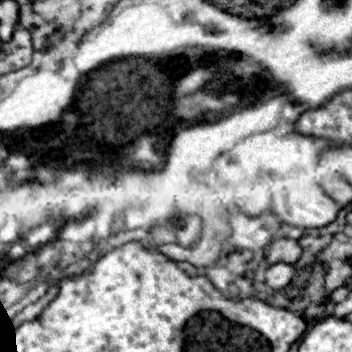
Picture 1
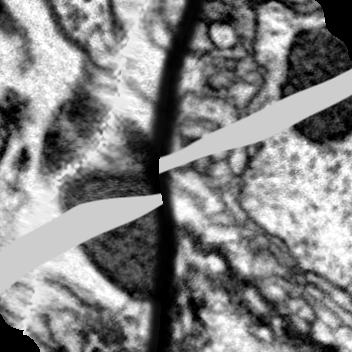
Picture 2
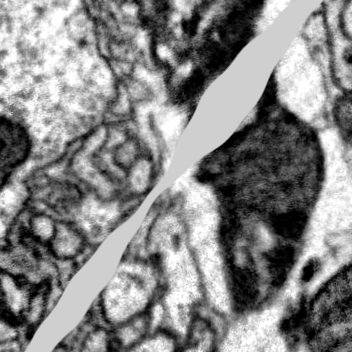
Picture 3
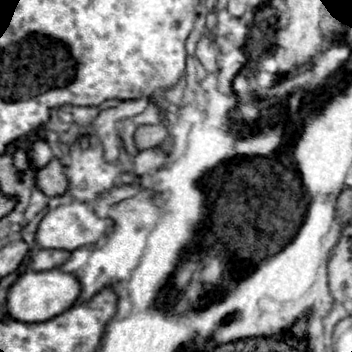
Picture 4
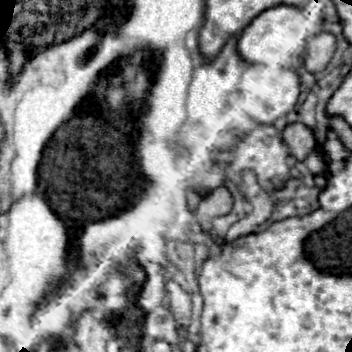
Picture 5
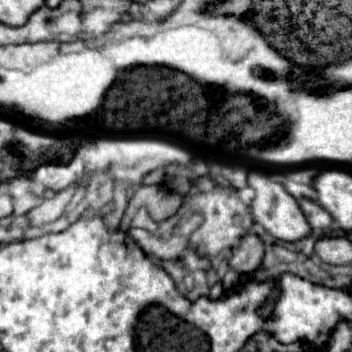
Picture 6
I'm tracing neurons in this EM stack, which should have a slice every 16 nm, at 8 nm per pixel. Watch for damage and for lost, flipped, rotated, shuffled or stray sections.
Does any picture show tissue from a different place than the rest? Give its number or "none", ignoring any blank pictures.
none

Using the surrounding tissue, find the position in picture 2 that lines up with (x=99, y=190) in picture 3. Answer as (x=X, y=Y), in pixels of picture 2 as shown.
(x=195, y=100)

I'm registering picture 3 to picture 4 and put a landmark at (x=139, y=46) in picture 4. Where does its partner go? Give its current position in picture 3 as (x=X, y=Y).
(x=65, y=82)

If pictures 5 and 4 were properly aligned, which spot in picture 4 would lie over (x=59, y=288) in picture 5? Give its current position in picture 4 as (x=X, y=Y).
(x=314, y=102)

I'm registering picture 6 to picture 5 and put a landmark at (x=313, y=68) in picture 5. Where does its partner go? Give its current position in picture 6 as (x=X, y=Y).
(x=320, y=249)

